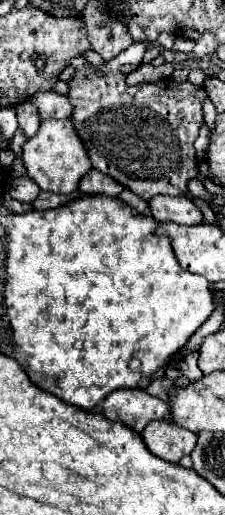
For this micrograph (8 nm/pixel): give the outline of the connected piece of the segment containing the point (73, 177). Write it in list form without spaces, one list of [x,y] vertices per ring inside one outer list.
[[[48,119],[48,121],[40,123],[38,133],[32,139],[28,139],[22,147],[22,161],[24,161],[28,177],[42,191],[52,191],[58,195],[68,195],[68,193],[76,191],[78,181],[92,169],[86,149],[68,119],[64,119],[64,121]]]

